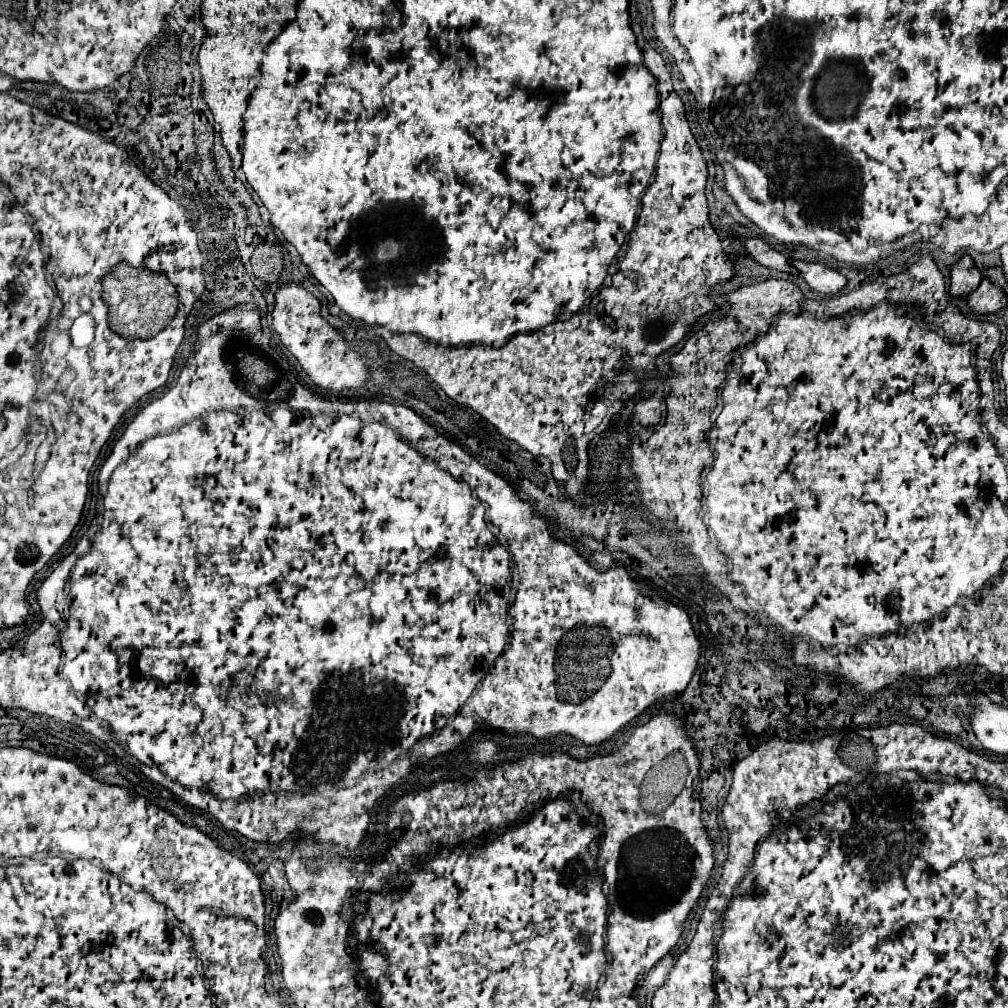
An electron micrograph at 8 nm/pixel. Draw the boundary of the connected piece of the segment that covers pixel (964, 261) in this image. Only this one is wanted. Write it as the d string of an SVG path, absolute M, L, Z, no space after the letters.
M968 254L962 256L952 266L950 274L952 274L952 278L950 278L950 294L952 296L962 296L962 294L972 292L980 284L980 280L982 280L980 270L976 268L974 260Z

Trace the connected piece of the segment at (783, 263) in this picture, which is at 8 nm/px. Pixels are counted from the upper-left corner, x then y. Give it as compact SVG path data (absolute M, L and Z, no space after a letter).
M746 238L746 250L758 264L762 264L766 268L774 268L780 272L792 272L792 266L784 258L784 254L780 254L778 250L774 250L760 238Z

